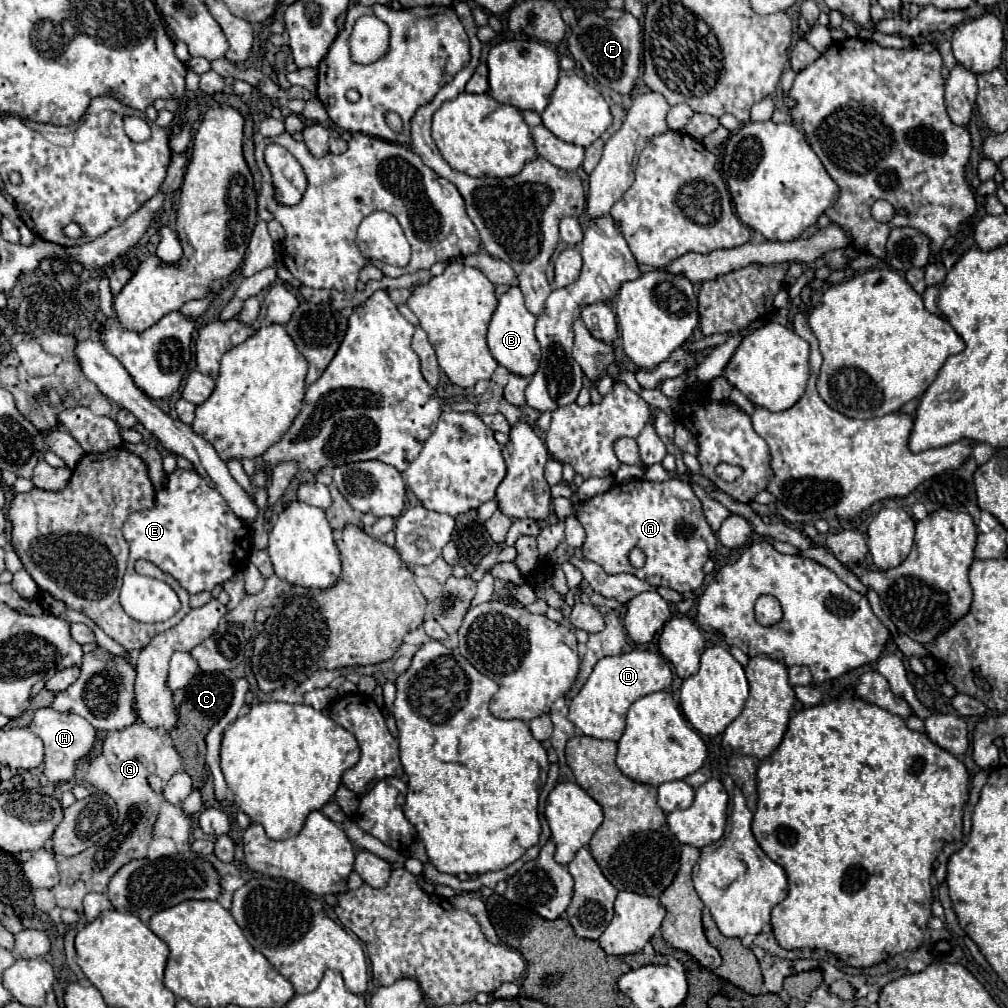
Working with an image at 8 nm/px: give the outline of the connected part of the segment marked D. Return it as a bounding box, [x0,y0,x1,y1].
[568,651,672,741]

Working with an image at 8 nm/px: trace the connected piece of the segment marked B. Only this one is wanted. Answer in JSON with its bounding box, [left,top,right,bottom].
[488,287,540,377]

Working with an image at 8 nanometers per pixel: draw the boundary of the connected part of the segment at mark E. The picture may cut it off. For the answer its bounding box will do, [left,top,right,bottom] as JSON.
[124,469,252,595]

